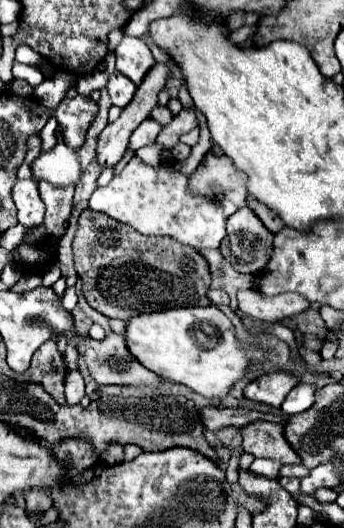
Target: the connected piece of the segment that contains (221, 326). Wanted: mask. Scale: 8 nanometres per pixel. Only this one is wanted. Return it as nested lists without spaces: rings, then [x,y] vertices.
[[[214,305],[134,315],[126,323],[124,339],[130,355],[140,365],[166,381],[182,383],[210,399],[226,397],[228,389],[242,377],[248,361],[264,357],[258,349],[242,351],[234,337],[230,319]]]

